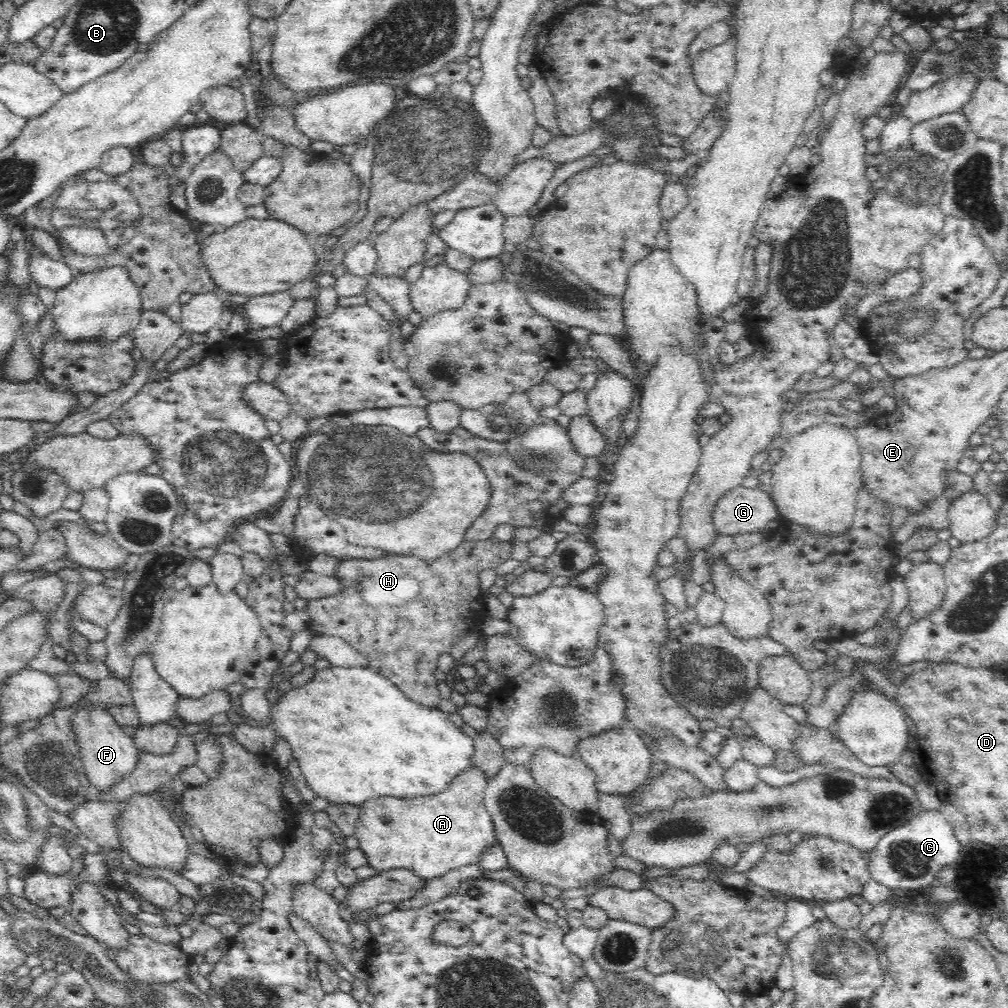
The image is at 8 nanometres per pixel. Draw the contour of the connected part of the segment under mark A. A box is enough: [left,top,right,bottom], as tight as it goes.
[354,765,497,880]

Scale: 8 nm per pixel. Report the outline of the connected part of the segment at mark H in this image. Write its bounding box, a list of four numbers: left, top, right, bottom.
[306,541,512,708]

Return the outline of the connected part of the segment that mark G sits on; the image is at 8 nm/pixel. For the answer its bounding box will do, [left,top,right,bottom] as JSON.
[712,486,780,537]

